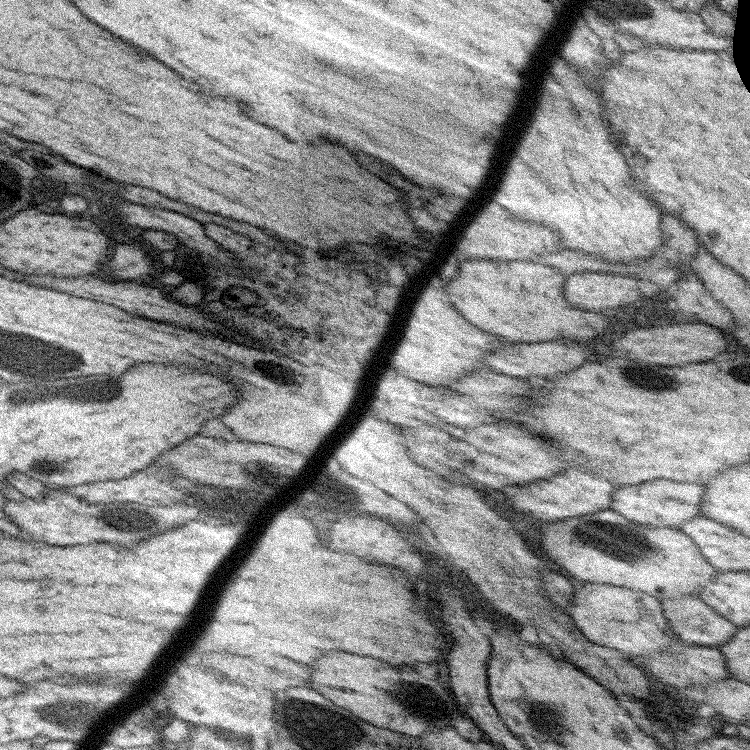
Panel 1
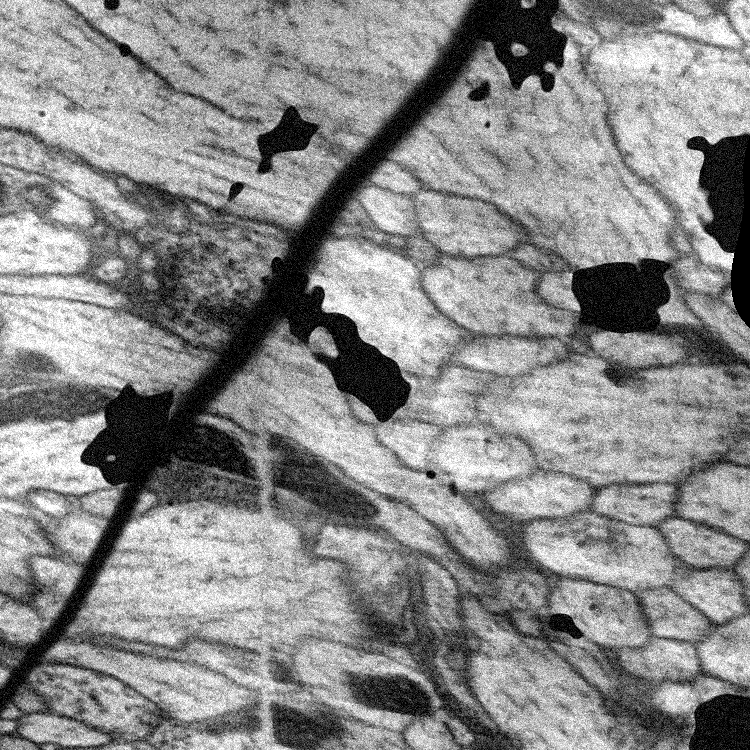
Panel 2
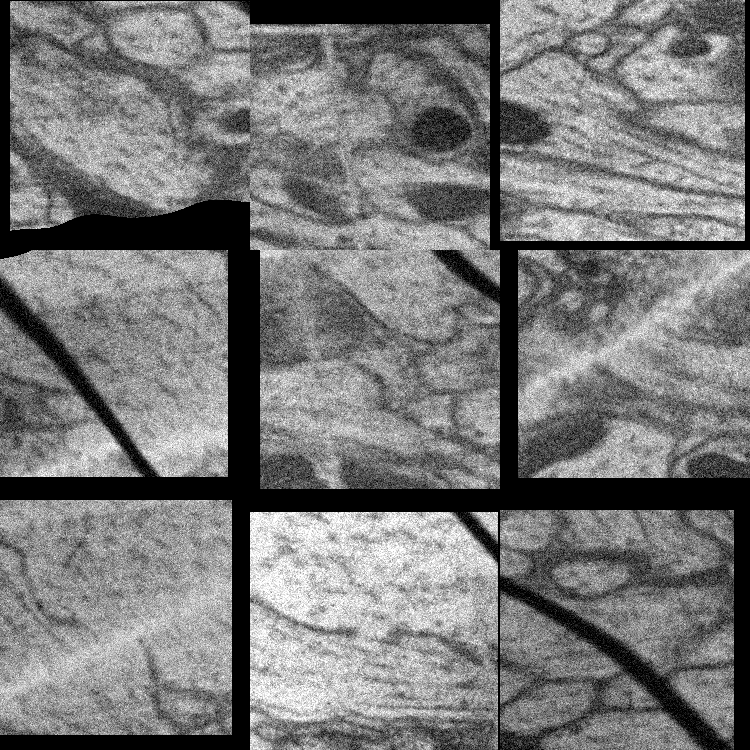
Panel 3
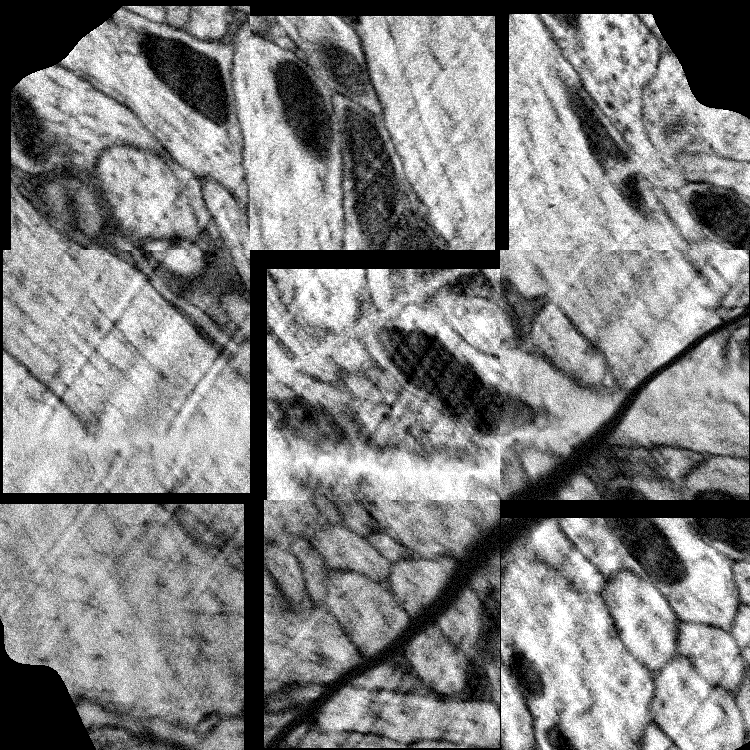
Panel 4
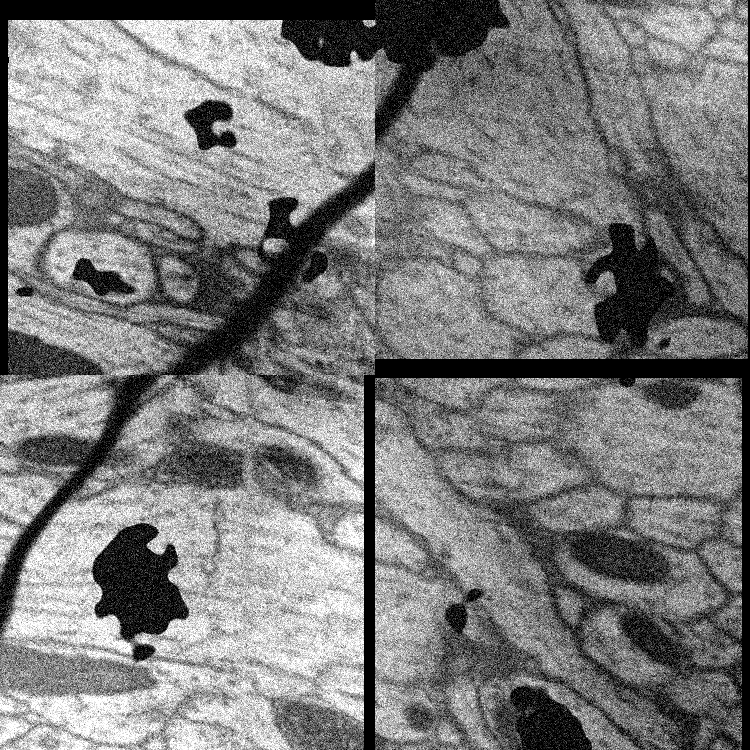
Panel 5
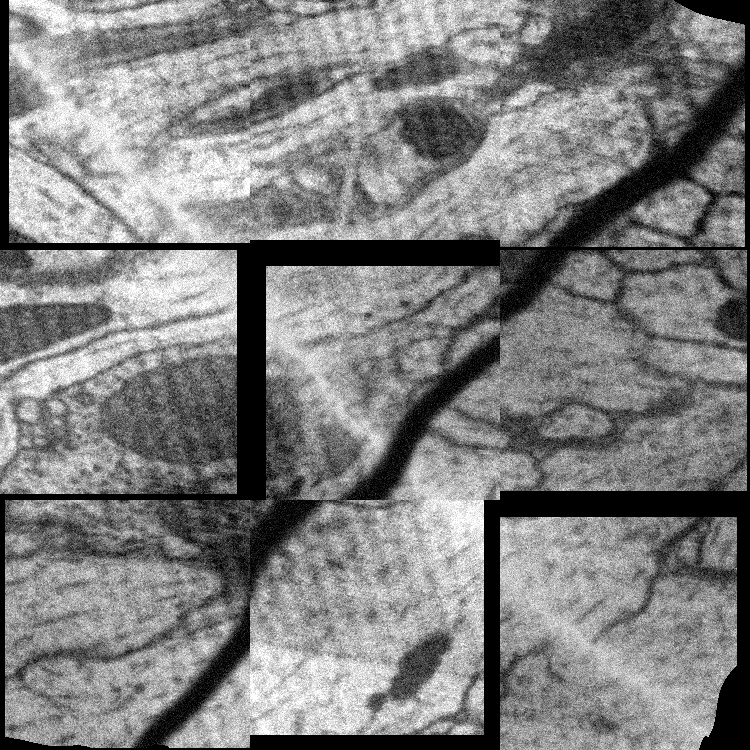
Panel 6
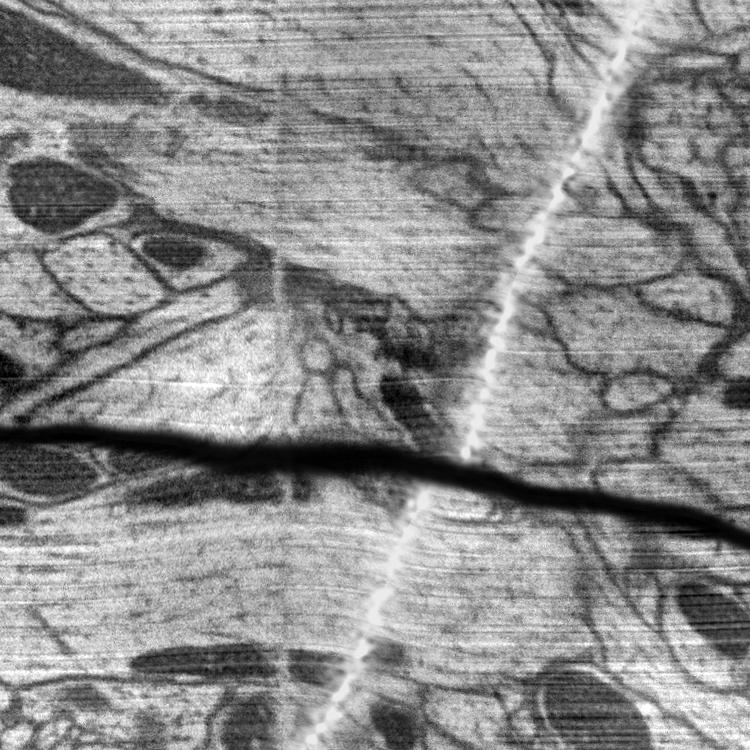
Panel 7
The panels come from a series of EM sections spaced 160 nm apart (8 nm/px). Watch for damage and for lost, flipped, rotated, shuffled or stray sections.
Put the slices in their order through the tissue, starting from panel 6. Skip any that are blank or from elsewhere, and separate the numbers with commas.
6, 3, 2, 1, 5, 4, 7

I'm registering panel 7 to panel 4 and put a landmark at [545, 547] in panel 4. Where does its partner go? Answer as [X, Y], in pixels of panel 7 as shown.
[629, 486]

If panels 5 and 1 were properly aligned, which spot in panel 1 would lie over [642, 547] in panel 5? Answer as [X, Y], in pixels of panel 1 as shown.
[655, 533]

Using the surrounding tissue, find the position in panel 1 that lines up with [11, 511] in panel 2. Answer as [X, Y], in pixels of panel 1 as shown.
[7, 507]

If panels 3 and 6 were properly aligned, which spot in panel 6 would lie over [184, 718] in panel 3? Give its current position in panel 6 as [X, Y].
[679, 535]

